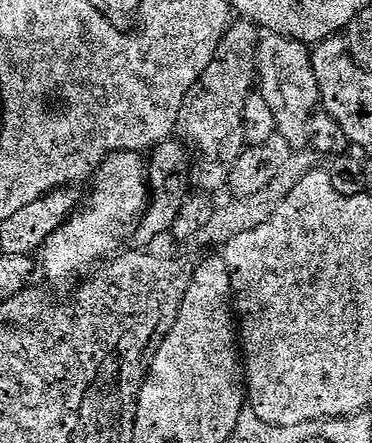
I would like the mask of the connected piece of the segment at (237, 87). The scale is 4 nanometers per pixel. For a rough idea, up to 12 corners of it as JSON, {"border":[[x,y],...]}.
{"border":[[259,25],[228,28],[189,90],[177,132],[198,188],[230,181],[245,149]]}

